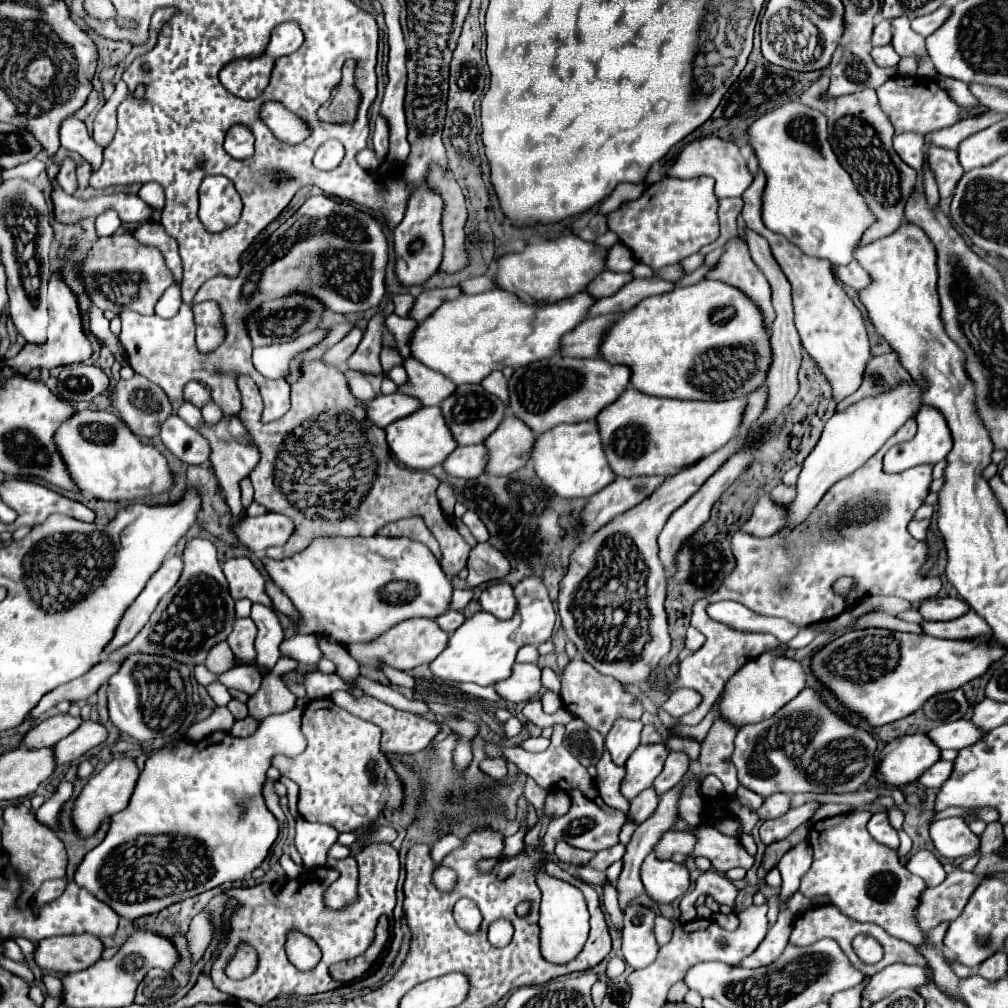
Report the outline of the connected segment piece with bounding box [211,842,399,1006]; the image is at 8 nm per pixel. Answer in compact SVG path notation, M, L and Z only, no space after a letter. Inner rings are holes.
M373 842L355 854L359 864L359 896L355 903L333 912L325 908L323 894L339 877L339 873L328 866L305 870L299 878L283 884L279 894L273 892L271 882L261 882L251 888L227 888L225 894L237 900L237 906L229 918L229 932L219 948L217 958L211 966L211 978L215 986L235 998L247 998L259 1006L267 1006L279 994L319 994L335 990L341 984L329 976L329 966L335 962L351 960L363 954L371 940L375 938L375 926L379 916L393 912L395 908L395 888L399 880L399 856L391 844ZM365 866L365 872L361 870ZM297 930L315 940L321 950L321 960L315 968L301 972L289 960L285 951L287 932ZM225 942L251 942L259 954L259 968L255 974L243 980L229 980L223 972L225 968Z

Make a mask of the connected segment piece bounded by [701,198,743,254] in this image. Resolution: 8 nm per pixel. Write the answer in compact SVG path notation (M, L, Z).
M721 198L719 200L719 222L721 222L721 236L701 248L701 254L709 254L711 250L719 248L719 246L725 246L727 240L735 238L739 232L737 232L737 216L741 214L741 208L743 208L743 200L741 198Z

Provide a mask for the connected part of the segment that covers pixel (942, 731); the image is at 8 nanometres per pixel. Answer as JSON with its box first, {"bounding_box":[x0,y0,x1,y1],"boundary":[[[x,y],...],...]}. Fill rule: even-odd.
{"bounding_box":[929,720,985,748],"boundary":[[[955,720],[949,724],[941,724],[937,728],[933,728],[929,732],[929,738],[941,748],[967,748],[975,742],[979,742],[985,736],[985,732],[981,728],[975,728],[975,724],[971,724],[971,720]]]}

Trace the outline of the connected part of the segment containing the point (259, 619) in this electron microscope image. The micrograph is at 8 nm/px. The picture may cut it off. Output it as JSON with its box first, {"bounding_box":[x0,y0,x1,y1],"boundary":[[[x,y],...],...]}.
{"bounding_box":[251,604,285,668],"boundary":[[[253,604],[251,608],[251,620],[259,628],[255,648],[257,648],[257,664],[263,664],[265,668],[273,668],[277,660],[281,658],[279,646],[285,638],[285,630],[273,612],[273,608],[267,608],[263,604]]]}

